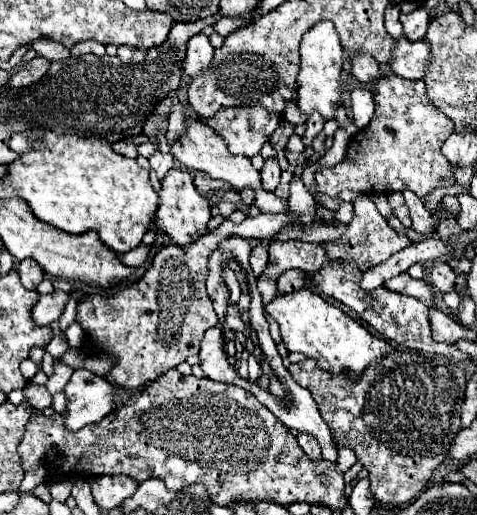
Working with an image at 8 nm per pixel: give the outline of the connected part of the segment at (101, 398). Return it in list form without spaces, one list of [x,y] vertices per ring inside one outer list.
[[[75,369],[65,387],[65,395],[65,425],[71,431],[77,431],[93,421],[101,421],[117,407],[119,401],[119,391],[87,369]]]

